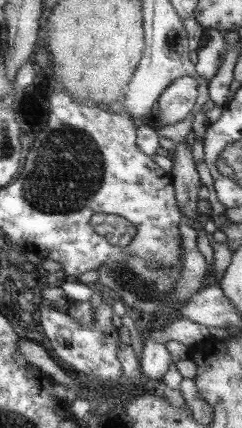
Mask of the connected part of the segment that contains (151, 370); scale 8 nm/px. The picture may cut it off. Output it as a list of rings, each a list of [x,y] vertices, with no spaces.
[[[146,339],[140,361],[140,369],[145,382],[154,380],[161,383],[172,363],[172,356],[164,344]]]

